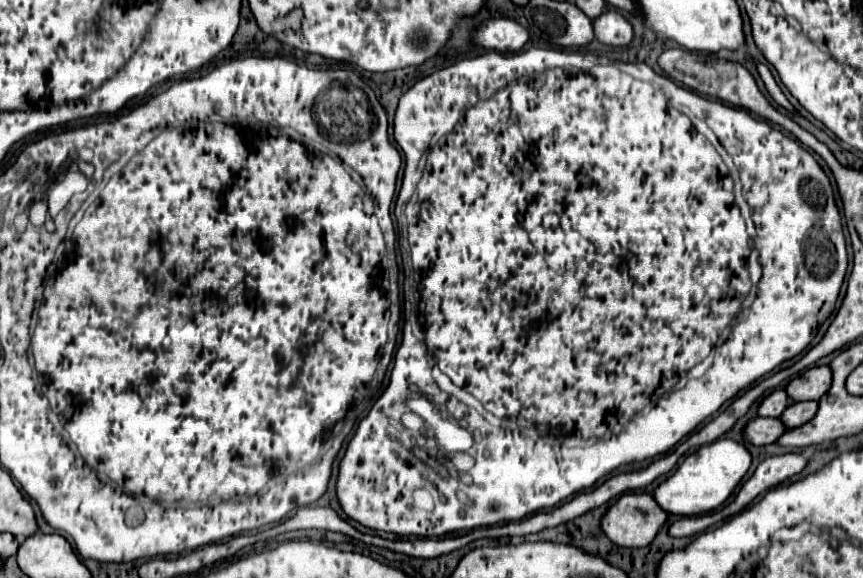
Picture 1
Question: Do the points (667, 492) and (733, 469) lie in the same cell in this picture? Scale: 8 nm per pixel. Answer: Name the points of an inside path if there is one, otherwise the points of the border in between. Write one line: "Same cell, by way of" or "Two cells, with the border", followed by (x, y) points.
Same cell, by way of (716, 468), (724, 460)

